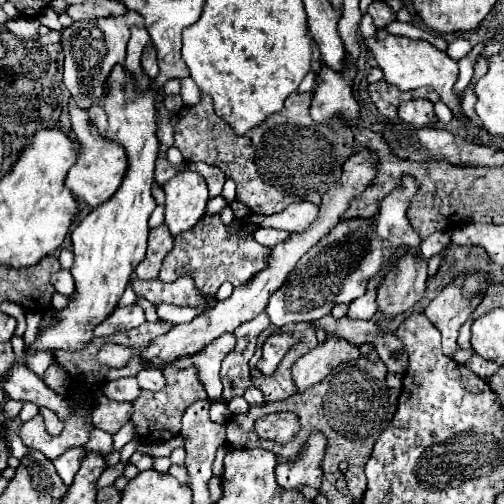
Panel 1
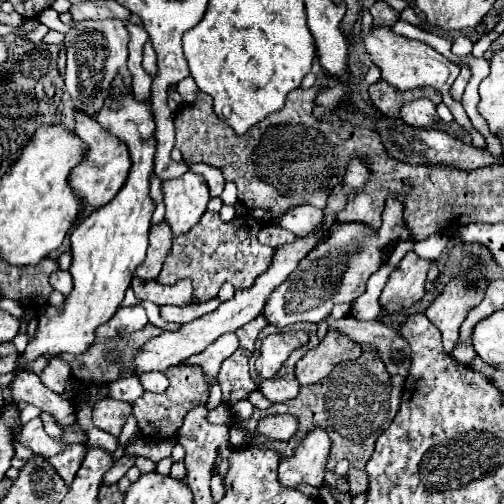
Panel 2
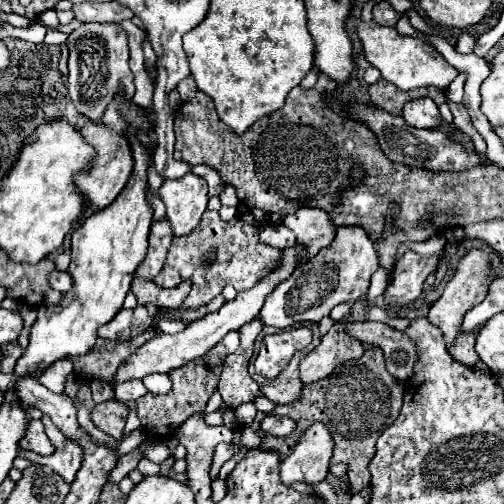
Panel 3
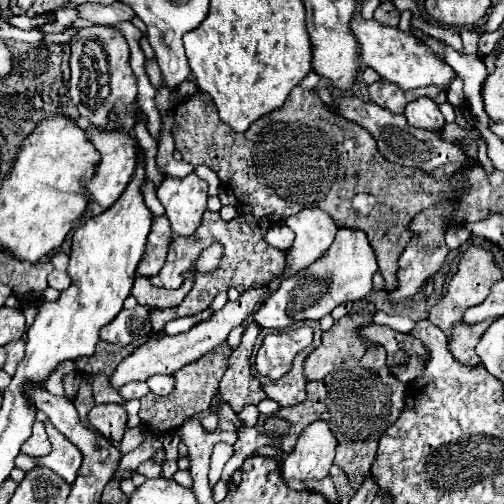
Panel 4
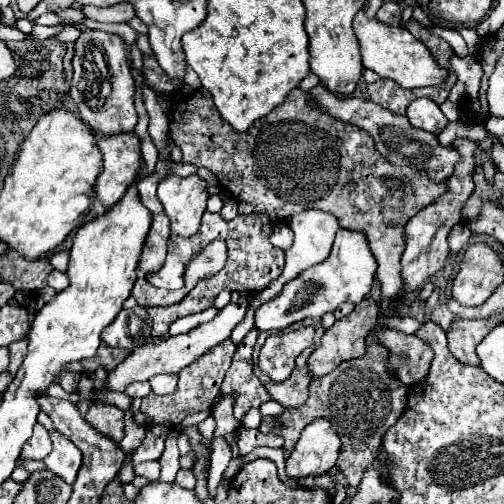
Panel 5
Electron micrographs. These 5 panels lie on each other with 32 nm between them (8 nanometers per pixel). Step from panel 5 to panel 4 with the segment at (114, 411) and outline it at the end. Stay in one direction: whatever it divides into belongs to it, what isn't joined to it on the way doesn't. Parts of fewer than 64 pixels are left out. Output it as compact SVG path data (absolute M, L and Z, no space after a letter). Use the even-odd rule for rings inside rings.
M96 404L88 420L114 444L120 444L126 430L126 408L122 404Z

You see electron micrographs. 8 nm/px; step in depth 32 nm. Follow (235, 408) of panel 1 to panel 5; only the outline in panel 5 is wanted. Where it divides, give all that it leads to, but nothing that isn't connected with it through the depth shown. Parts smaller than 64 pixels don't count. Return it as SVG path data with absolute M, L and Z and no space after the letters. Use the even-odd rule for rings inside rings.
M251 408L244 415L242 420L242 426L245 428L258 429L261 423L261 419L262 419L262 414L260 413L259 409Z

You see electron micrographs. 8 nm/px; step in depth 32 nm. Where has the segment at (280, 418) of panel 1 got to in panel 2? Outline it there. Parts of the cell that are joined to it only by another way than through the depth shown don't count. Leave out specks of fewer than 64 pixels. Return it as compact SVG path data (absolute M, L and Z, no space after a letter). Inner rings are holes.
M272 414L258 420L258 434L266 438L276 438L280 442L288 442L298 430L298 420L292 414Z

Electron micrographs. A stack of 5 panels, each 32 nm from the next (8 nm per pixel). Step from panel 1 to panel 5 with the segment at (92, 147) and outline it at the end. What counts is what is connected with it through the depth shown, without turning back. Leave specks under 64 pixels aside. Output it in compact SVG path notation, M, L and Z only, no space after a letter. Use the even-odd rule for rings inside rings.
M92 130L92 134L104 156L104 168L96 178L94 196L106 208L110 208L136 180L138 170L144 170L140 140L134 132L122 132L120 136L100 136L100 132Z

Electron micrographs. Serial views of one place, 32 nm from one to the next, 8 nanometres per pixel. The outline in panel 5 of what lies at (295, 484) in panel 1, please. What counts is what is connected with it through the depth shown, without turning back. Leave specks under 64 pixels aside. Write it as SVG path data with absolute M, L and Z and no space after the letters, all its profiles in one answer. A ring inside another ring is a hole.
M318 418L308 424L292 454L286 458L286 474L288 478L306 478L306 476L322 476L336 464L336 456L340 450L340 438L328 420Z

